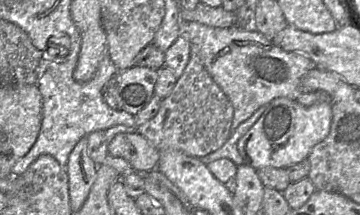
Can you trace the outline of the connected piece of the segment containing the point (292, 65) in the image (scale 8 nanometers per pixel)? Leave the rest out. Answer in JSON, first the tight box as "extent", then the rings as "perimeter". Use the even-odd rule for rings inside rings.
{"extent":[181,21,317,133],"perimeter":[[[183,21],[181,33],[189,40],[191,52],[199,54],[207,72],[231,102],[234,110],[231,133],[258,108],[274,99],[285,97],[297,100],[302,77],[317,68],[305,55],[283,50],[257,31]]]}

